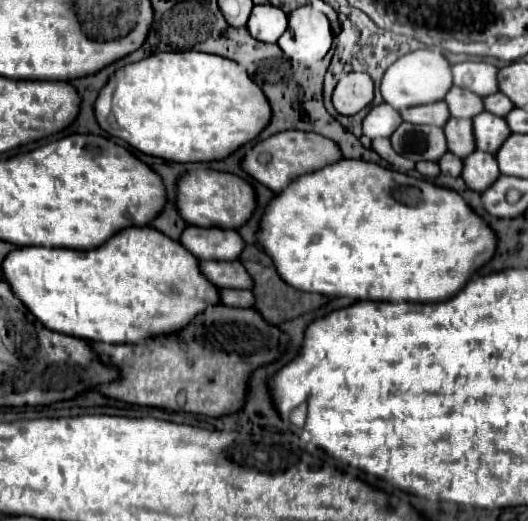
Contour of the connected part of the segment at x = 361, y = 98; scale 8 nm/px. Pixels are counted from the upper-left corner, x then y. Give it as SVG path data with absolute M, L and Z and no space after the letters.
M350 72L346 74L334 94L332 94L332 102L334 102L334 108L340 112L340 114L346 114L346 116L352 116L356 112L360 112L362 108L366 108L374 98L374 82L368 74L356 74L356 72Z

